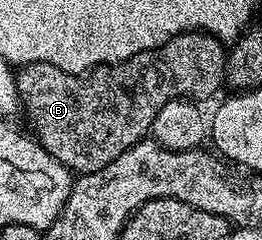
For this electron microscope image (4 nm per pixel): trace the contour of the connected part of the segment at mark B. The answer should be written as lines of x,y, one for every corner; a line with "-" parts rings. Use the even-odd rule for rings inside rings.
185,31
183,35
172,37
164,45
160,45
156,49
148,49
147,51
135,51
132,57
128,57
119,63
104,63
100,67
87,71
85,75
73,75
64,69
56,69
56,65
51,63
27,63
17,72
18,94
20,96
21,106
24,108
24,115
30,118
29,130
32,132
33,138
49,155
56,157
56,161
60,161
63,165
70,168
71,172
77,173
81,167
91,167
94,171
104,169
104,165
112,165
112,161
116,161
116,157
120,157
120,153
124,153
128,149
132,149
132,145
136,145
140,140
147,138
151,134
154,122
156,121
156,113
160,113
160,109
164,109
164,105
168,105
168,101
173,99
191,99
194,101
203,101
209,95
214,95
218,90
223,90
226,81
226,57
228,51
224,46
223,40
218,39
215,35
207,35
205,31

